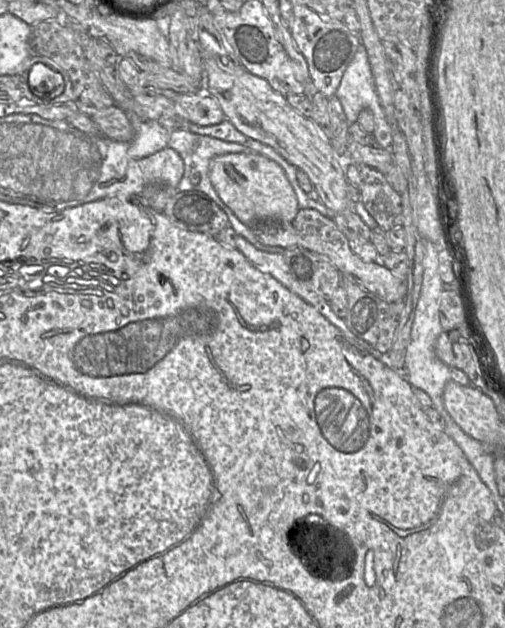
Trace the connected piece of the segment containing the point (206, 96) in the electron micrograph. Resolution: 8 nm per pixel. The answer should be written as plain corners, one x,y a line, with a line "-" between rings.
201,86
196,93
179,93
174,98
180,114
189,122
199,126
210,126
226,119
218,101

